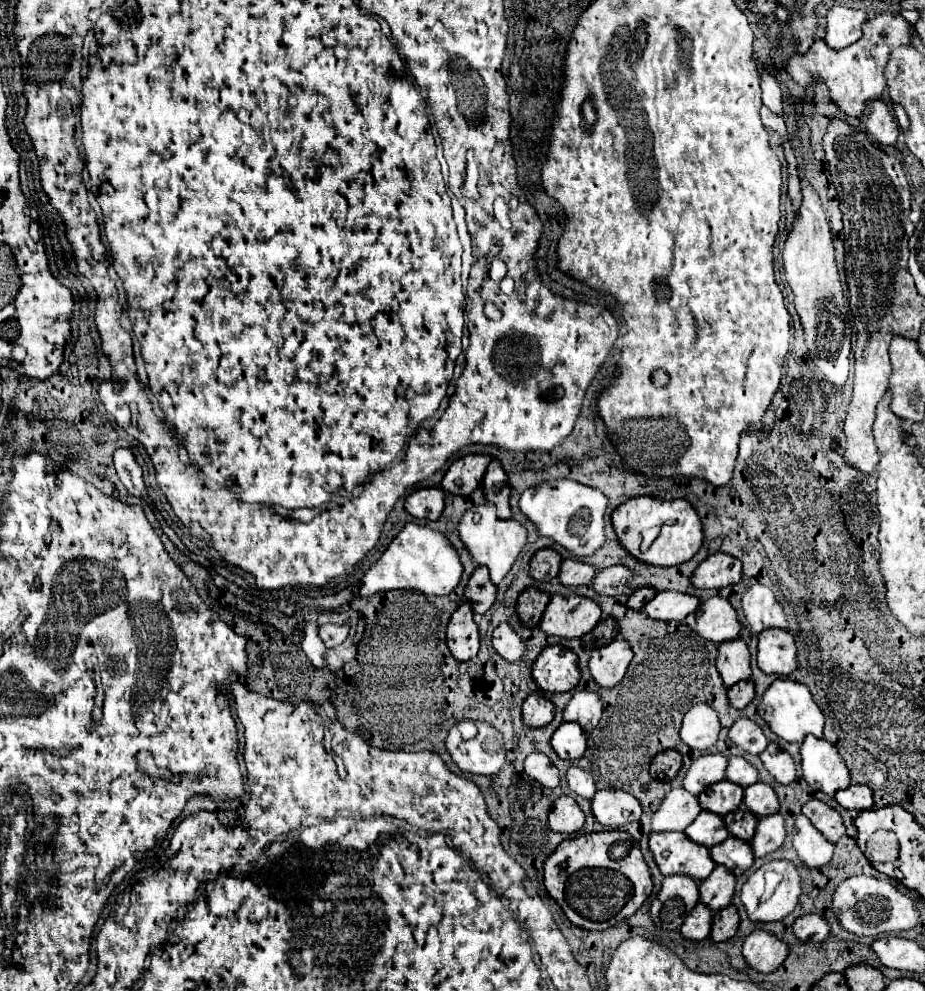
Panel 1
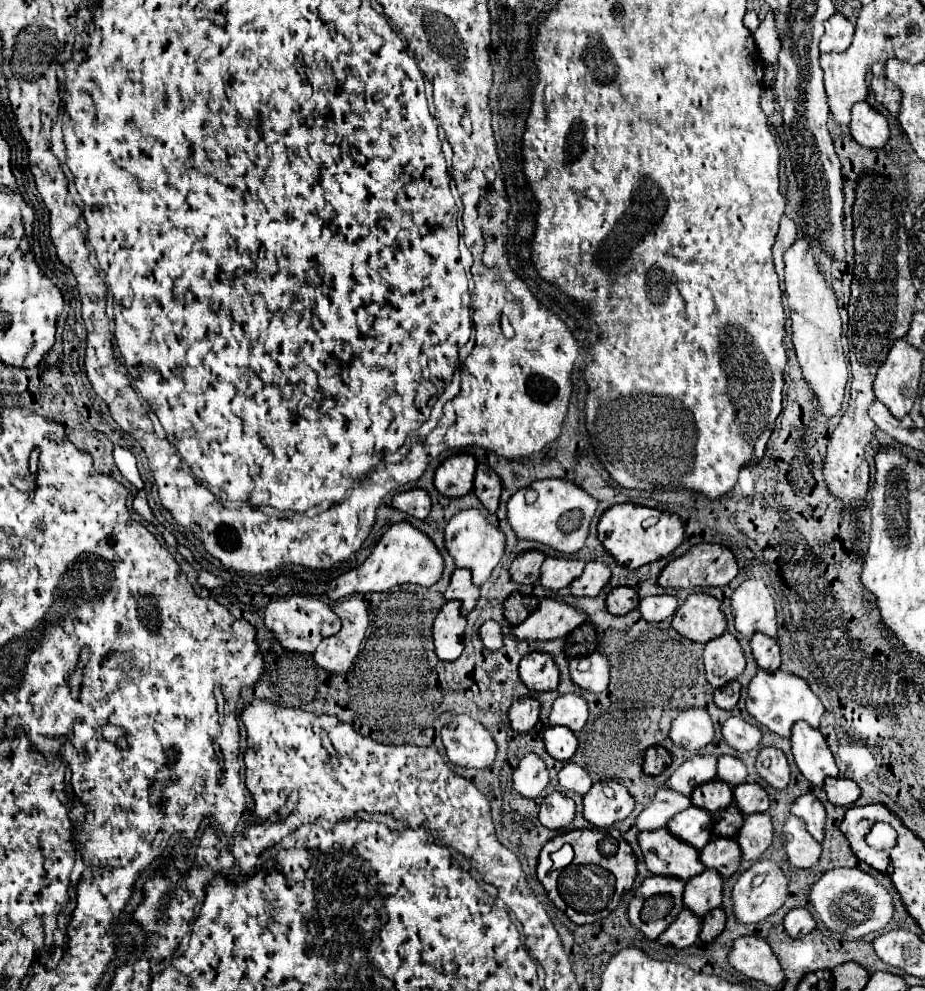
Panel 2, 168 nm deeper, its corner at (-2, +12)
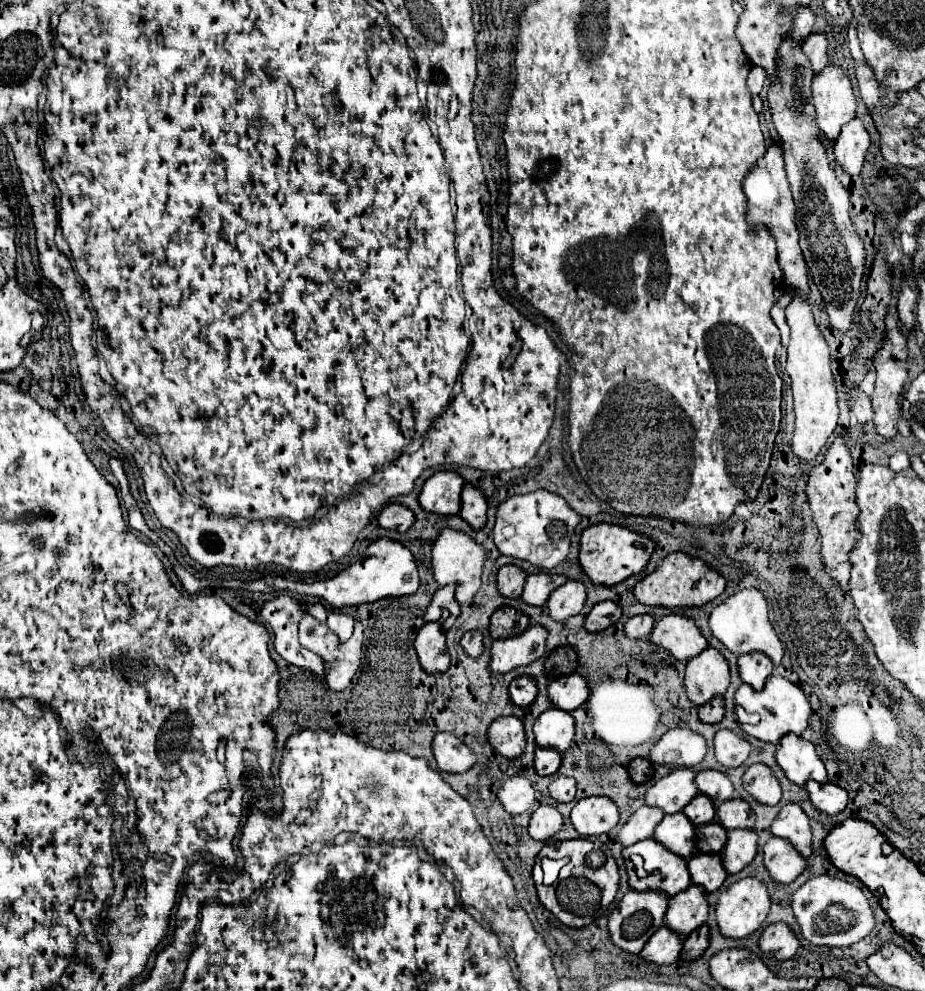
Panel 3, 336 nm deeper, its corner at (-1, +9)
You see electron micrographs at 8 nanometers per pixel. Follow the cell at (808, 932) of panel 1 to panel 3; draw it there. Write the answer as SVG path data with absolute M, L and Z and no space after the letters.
M775 922L767 926L759 938L759 946L763 956L773 956L777 960L787 960L793 958L795 952L799 950L799 940L791 926L783 922Z

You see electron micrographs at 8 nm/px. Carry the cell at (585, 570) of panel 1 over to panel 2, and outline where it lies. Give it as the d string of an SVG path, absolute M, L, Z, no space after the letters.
M548 557L540 567L540 585L552 591L568 587L572 579L580 577L580 571L584 569L584 561L576 559L554 559Z

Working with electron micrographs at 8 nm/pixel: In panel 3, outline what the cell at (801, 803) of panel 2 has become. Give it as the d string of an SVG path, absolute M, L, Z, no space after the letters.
M785 804L777 820L773 822L771 832L775 836L787 838L795 846L795 850L799 850L805 858L811 856L811 820L799 804Z

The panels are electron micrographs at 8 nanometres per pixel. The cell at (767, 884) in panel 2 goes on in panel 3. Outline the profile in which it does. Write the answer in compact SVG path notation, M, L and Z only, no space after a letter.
M743 878L731 884L717 902L719 930L729 938L745 938L759 930L771 910L771 896L757 878Z

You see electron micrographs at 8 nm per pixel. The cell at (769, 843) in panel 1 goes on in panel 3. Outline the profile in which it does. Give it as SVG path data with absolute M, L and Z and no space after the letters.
M729 830L729 840L721 852L723 866L729 874L741 872L757 856L757 836L755 830Z

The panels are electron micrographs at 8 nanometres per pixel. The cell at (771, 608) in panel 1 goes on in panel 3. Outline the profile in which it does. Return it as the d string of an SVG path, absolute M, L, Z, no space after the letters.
M745 588L739 590L737 594L729 596L723 604L719 604L709 618L709 626L715 638L719 638L731 652L737 654L747 654L753 650L765 652L773 664L777 666L783 658L783 644L777 638L771 622L769 622L769 610L767 610L767 600L761 590L757 588Z

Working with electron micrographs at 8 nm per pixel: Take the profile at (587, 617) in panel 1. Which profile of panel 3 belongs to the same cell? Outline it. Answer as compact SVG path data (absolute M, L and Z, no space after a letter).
M529 626L523 634L515 638L495 640L491 648L493 656L489 666L495 674L509 672L517 666L527 666L545 654L545 642L547 642L545 626Z

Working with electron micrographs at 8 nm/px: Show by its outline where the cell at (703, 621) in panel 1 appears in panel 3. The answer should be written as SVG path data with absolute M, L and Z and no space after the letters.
M669 614L661 618L651 632L651 642L669 650L679 660L689 660L709 646L707 638L701 634L701 628L691 616L685 614Z

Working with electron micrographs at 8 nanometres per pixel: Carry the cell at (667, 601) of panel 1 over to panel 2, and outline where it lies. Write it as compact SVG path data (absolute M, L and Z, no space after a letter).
M654 595L654 597L646 597L640 601L640 615L642 615L642 619L646 619L650 623L660 623L660 621L672 617L676 607L678 607L676 597Z

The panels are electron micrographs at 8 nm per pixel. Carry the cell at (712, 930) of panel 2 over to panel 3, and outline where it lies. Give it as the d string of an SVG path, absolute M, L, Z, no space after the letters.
M703 924L697 930L693 930L689 936L685 936L681 958L683 960L695 960L699 958L709 946L709 926Z

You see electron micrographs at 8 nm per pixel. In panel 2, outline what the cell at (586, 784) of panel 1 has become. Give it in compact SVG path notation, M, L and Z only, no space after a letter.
M566 763L560 773L558 773L558 785L564 789L564 791L572 791L572 793L588 793L590 787L592 787L592 779L588 777L588 773L578 767L576 763Z

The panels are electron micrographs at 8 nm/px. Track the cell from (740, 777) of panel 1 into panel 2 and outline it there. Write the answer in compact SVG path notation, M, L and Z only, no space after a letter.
M722 755L718 757L718 765L716 765L716 779L730 785L730 787L736 787L740 783L746 781L746 765L736 759L736 757L730 757L730 755Z

